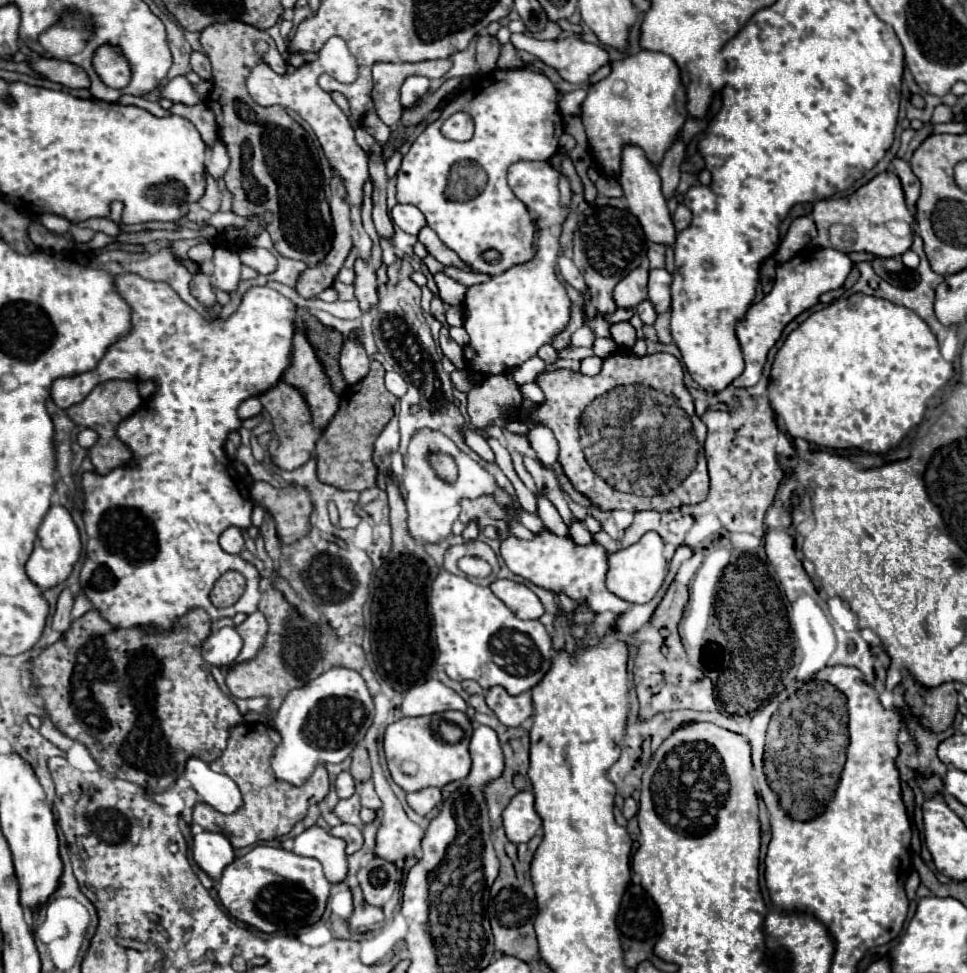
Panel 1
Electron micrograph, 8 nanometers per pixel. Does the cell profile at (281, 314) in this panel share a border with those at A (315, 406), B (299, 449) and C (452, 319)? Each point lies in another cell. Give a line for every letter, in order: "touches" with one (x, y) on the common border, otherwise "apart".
A: touches (292, 355)
B: touches (270, 388)
C: apart

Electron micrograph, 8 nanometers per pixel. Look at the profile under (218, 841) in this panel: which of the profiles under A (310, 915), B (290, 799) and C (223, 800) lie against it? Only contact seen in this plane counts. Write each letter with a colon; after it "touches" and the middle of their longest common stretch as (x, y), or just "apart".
A: touches (224, 868)
B: touches (218, 833)
C: apart

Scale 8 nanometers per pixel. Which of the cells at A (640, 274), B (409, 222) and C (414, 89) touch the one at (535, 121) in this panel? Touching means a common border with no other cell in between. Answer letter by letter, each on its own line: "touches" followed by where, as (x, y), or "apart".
A: apart
B: touches (417, 208)
C: apart

